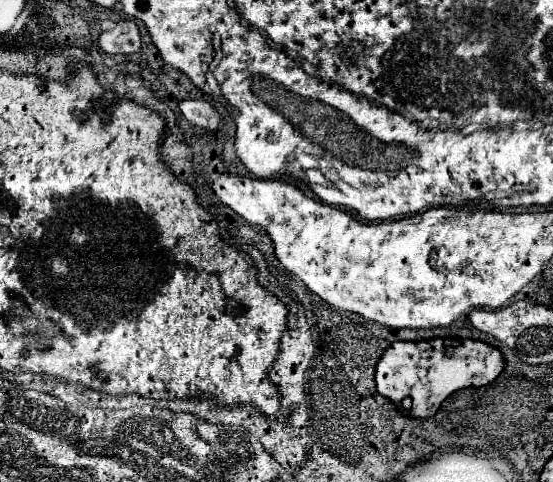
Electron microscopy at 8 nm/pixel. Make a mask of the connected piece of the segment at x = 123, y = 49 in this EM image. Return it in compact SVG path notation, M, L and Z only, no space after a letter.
M121 21L99 35L99 47L109 55L131 55L141 49L141 37L135 21Z

